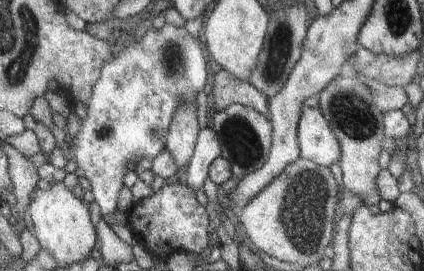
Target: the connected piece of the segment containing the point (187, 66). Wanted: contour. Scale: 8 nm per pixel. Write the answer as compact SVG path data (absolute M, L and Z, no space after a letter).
M165 24L161 30L153 30L151 27L145 32L145 35L139 42L136 42L132 38L124 38L123 40L120 40L118 48L118 53L113 55L110 60L103 62L103 65L100 67L99 78L96 79L96 82L92 87L92 96L87 104L87 116L83 118L81 129L77 132L77 136L69 140L69 149L71 152L69 157L73 157L75 164L77 164L77 169L81 170L81 172L85 174L85 178L91 183L91 191L95 197L94 202L99 205L103 217L106 215L113 215L118 210L118 197L121 189L124 187L124 177L130 170L130 167L134 163L138 164L144 158L155 159L165 149L164 143L166 142L168 129L179 108L183 104L187 107L197 108L197 96L199 96L201 92L204 92L205 85L207 84L207 60L205 60L205 56L203 56L204 52L201 49L201 46L195 41L195 38L190 36L189 32L187 32L184 27L175 28L175 26L171 26L171 24Z

